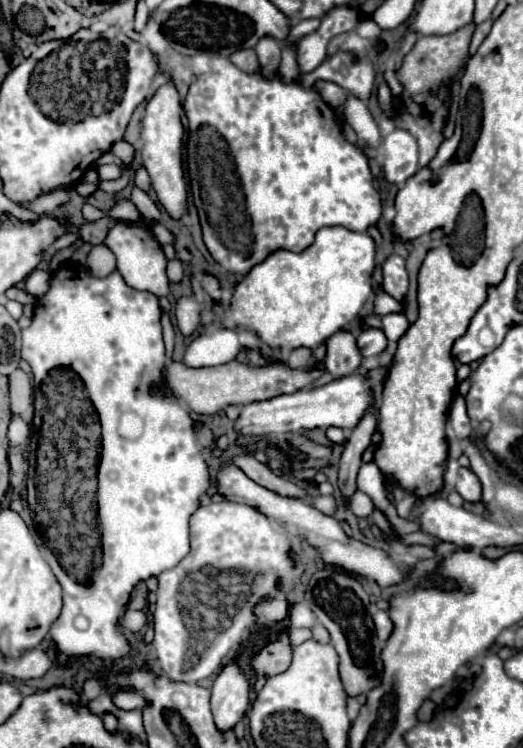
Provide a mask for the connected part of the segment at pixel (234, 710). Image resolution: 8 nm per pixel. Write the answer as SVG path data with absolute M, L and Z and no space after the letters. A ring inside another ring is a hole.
M225 666L211 690L211 710L219 732L231 732L249 706L249 684L239 666Z

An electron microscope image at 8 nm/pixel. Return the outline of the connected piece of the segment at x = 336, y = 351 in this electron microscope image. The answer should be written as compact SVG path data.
M339 330L325 340L323 366L335 378L341 378L343 374L357 372L361 368L361 362L363 362L363 356L359 352L357 338L353 332Z

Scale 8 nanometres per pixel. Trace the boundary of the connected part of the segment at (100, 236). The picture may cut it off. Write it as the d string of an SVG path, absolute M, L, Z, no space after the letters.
M103 216L95 222L89 222L89 224L83 224L81 226L81 238L83 242L89 242L89 244L103 244L105 242L105 236L109 234L109 230L117 224L119 220L111 218L111 216Z

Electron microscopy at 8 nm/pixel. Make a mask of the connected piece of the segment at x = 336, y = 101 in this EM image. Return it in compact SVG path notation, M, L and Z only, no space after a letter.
M317 80L315 82L315 86L313 86L319 94L321 94L321 98L331 106L331 108L339 108L343 102L345 102L345 90L343 88L339 88L337 84L333 84L333 82L327 82L327 80Z

